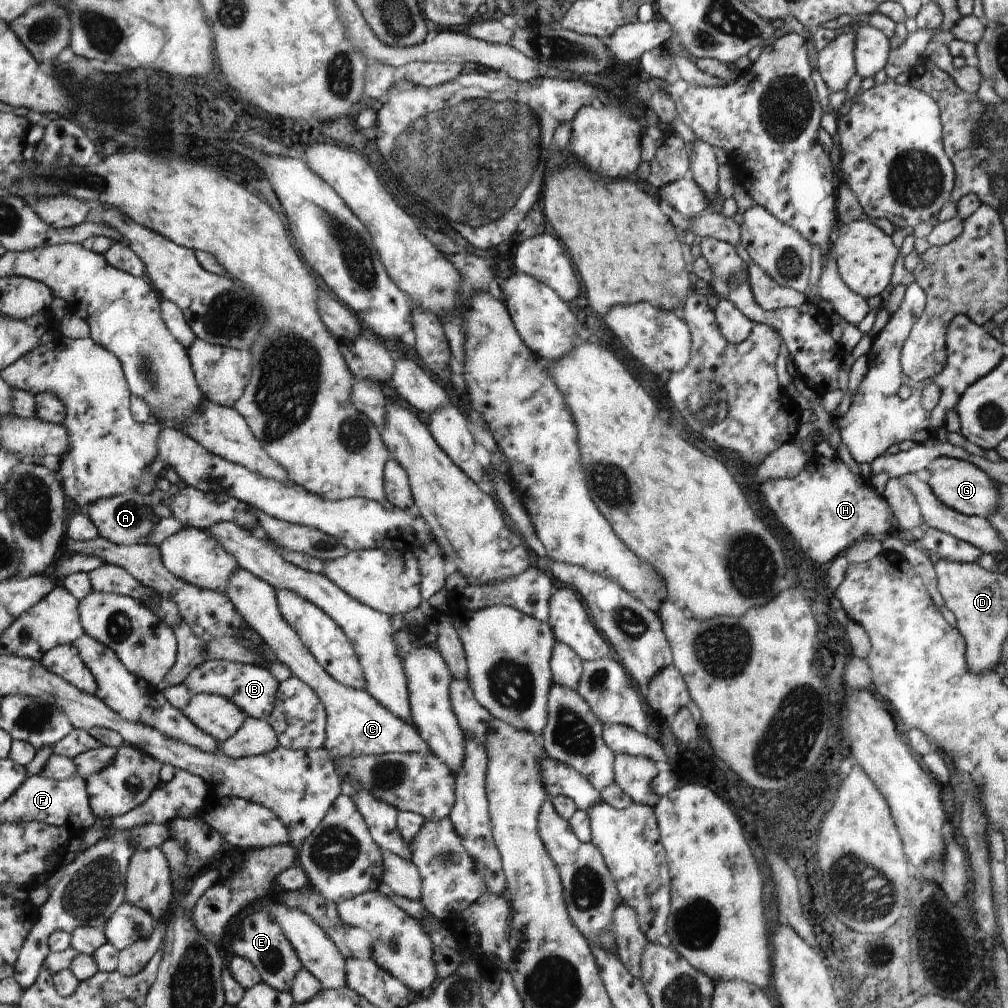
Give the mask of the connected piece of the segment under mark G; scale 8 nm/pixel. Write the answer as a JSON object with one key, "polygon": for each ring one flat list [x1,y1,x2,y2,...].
{"polygon":[[936,457,927,466,924,477,931,486,932,492,948,508,966,516,977,516,985,519,988,518,988,515,995,513,996,505,999,502,998,482,974,464,952,457]]}

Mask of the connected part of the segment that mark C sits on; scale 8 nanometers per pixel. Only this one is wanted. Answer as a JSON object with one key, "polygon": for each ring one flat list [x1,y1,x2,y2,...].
{"polygon":[[238,568,230,578,225,594,240,610,248,628,254,629,261,636,262,642,271,648,275,657,292,671,292,675,305,682,322,701,328,716,328,728,325,728,325,738,328,740,323,744,326,751,334,750,332,754,343,757,384,753,428,754,427,741,416,726,396,717,366,689,358,690,344,686,327,673,324,666,320,665,306,648,296,630,284,620,273,586,247,570]]}

